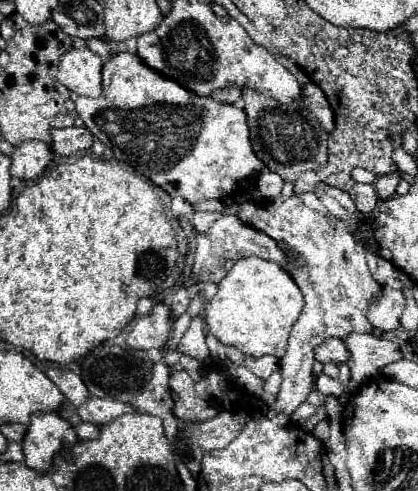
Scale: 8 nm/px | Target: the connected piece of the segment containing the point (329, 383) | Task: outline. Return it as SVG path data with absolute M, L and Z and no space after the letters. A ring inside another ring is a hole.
M324 373L318 375L316 389L320 393L324 393L324 395L330 395L330 397L342 397L342 393L344 393L344 387L340 385L340 381L336 381L336 379L332 379L332 377L324 375Z

